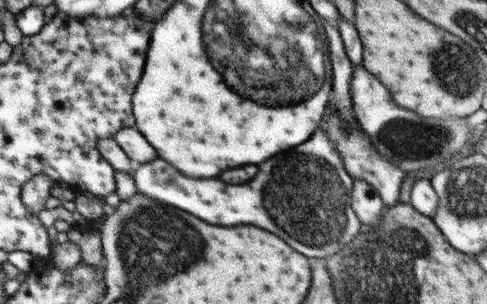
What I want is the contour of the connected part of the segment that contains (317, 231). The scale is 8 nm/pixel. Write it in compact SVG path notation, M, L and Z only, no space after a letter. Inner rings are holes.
M321 128L299 147L289 149L289 157L279 153L279 157L261 163L259 173L243 185L185 177L163 159L142 163L133 179L137 191L151 199L179 207L211 225L257 225L279 235L305 257L325 257L341 251L363 226L351 207L354 181L335 143Z

